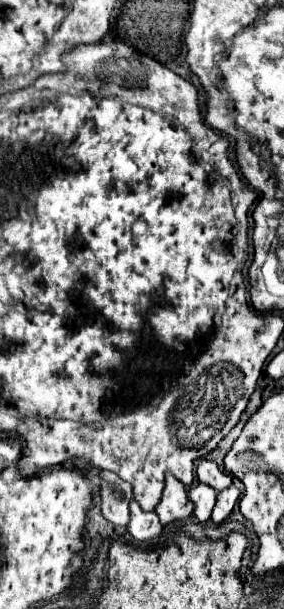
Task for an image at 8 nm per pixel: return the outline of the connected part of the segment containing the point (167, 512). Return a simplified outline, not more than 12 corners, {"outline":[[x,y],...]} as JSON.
{"outline":[[171,473],[155,513],[161,525],[193,513],[187,487]]}

